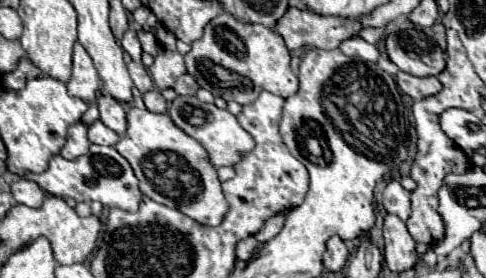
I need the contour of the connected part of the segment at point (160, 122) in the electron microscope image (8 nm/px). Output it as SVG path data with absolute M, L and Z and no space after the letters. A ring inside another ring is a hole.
M130 107L126 111L126 121L126 135L114 145L114 149L132 165L144 197L174 207L202 225L220 225L228 211L228 201L224 199L216 169L208 161L206 149L176 127L166 113L160 115L144 107Z

